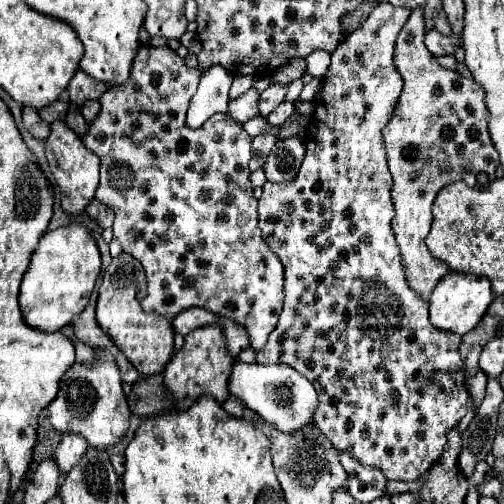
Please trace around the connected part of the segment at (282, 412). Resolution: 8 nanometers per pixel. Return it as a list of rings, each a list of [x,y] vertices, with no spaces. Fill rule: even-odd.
[[[234,362],[232,374],[228,378],[228,390],[234,398],[244,402],[244,406],[254,410],[264,422],[274,424],[282,432],[298,430],[304,424],[312,422],[312,408],[316,408],[316,390],[288,364]]]

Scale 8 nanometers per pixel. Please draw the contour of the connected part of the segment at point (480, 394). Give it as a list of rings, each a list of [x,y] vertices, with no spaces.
[[[478,372],[478,374],[472,376],[470,382],[468,382],[468,392],[470,392],[470,396],[474,398],[476,404],[478,404],[478,402],[484,398],[484,394],[486,394],[486,382],[488,382],[488,378],[484,376],[484,372]]]

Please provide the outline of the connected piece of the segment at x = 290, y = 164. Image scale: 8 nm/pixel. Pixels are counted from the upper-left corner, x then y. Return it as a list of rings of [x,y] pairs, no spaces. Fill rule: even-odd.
[[[300,136],[278,138],[272,152],[266,158],[266,178],[268,182],[290,182],[296,178],[298,168],[304,158],[304,140]]]

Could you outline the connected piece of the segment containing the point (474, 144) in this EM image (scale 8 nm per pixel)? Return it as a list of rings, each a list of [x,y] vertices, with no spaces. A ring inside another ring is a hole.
[[[412,12],[394,50],[394,66],[404,80],[404,88],[390,122],[382,128],[382,138],[386,144],[388,168],[394,178],[392,202],[396,214],[392,218],[392,230],[400,248],[402,266],[408,286],[420,294],[422,300],[428,300],[440,278],[450,272],[446,264],[434,260],[424,242],[430,232],[430,206],[436,194],[456,180],[462,180],[468,186],[476,186],[480,174],[486,174],[492,180],[500,160],[488,136],[484,90],[472,78],[442,68],[428,48],[424,48],[424,32],[424,16]]]

